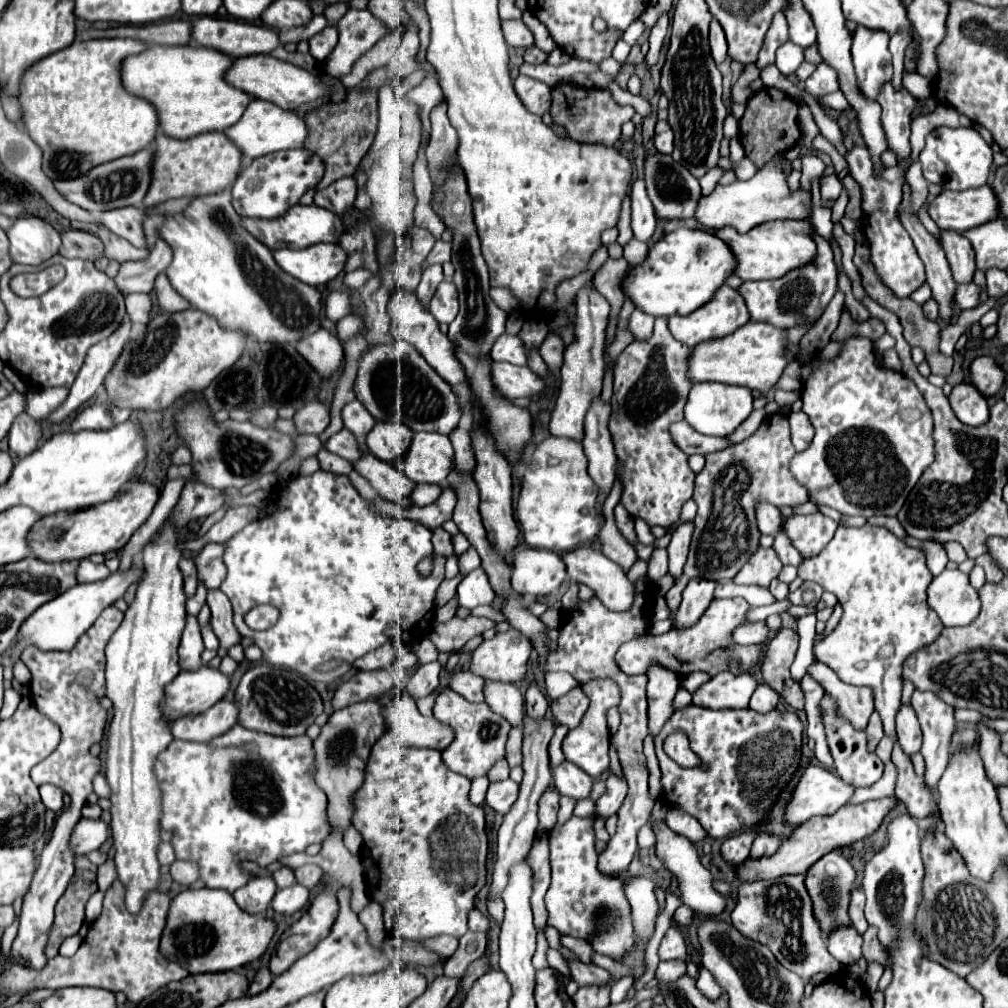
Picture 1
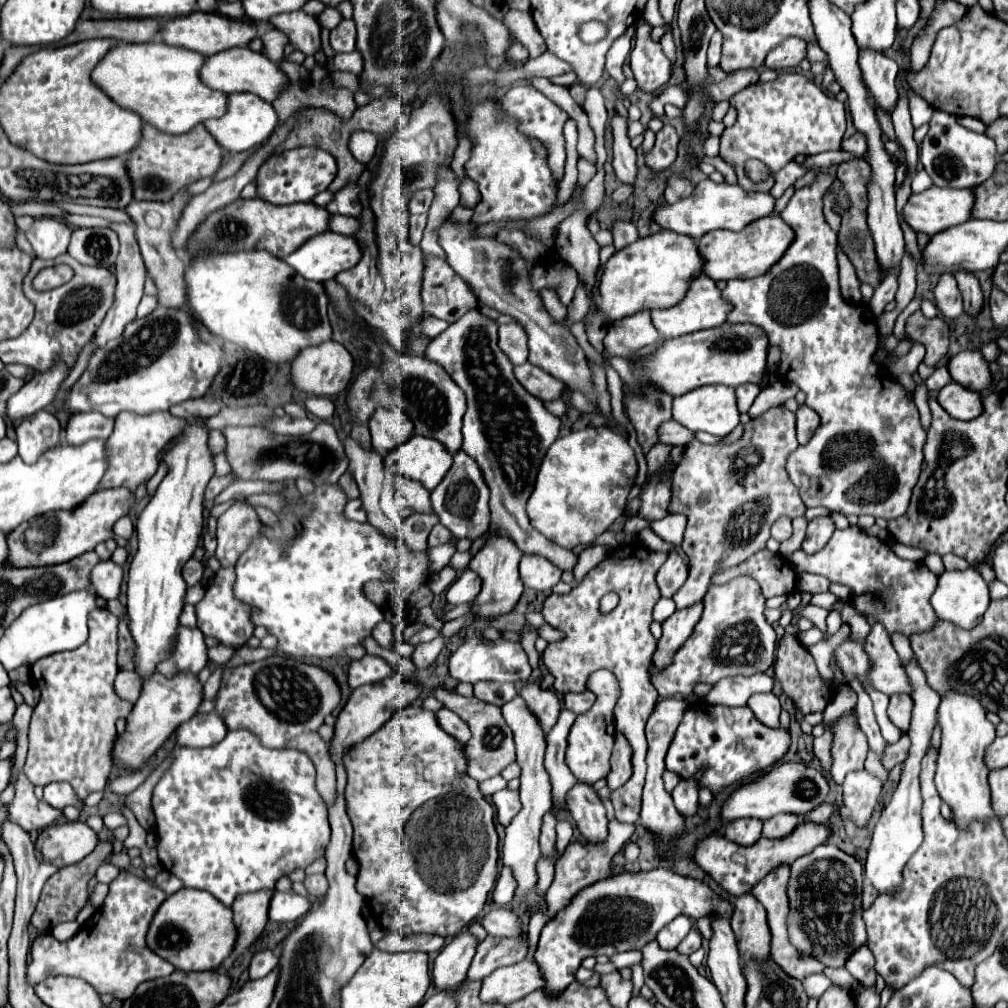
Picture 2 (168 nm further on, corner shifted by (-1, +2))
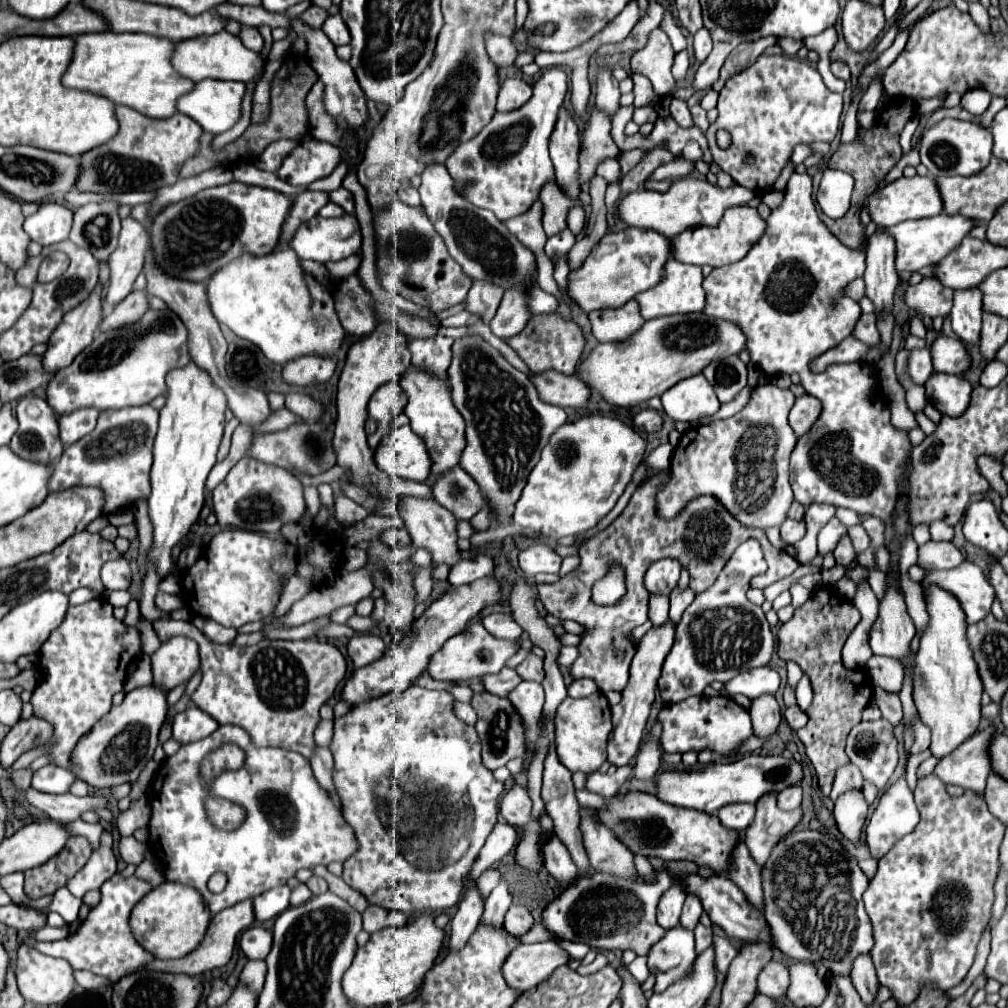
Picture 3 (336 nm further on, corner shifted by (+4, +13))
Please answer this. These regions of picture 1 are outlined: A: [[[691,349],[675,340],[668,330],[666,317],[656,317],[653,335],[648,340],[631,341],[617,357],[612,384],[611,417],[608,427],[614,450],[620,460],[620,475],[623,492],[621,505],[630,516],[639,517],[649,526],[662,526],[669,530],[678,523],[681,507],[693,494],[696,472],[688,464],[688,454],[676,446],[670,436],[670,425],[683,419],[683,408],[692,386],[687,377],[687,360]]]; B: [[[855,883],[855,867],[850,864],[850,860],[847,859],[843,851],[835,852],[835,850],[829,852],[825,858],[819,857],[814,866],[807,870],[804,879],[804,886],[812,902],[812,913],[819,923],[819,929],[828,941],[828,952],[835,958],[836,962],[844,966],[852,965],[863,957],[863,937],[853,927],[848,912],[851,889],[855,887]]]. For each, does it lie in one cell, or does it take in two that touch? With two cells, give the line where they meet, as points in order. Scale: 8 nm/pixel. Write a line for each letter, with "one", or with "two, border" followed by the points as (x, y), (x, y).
A: one
B: two, border (852, 927), (838, 927), (826, 937)

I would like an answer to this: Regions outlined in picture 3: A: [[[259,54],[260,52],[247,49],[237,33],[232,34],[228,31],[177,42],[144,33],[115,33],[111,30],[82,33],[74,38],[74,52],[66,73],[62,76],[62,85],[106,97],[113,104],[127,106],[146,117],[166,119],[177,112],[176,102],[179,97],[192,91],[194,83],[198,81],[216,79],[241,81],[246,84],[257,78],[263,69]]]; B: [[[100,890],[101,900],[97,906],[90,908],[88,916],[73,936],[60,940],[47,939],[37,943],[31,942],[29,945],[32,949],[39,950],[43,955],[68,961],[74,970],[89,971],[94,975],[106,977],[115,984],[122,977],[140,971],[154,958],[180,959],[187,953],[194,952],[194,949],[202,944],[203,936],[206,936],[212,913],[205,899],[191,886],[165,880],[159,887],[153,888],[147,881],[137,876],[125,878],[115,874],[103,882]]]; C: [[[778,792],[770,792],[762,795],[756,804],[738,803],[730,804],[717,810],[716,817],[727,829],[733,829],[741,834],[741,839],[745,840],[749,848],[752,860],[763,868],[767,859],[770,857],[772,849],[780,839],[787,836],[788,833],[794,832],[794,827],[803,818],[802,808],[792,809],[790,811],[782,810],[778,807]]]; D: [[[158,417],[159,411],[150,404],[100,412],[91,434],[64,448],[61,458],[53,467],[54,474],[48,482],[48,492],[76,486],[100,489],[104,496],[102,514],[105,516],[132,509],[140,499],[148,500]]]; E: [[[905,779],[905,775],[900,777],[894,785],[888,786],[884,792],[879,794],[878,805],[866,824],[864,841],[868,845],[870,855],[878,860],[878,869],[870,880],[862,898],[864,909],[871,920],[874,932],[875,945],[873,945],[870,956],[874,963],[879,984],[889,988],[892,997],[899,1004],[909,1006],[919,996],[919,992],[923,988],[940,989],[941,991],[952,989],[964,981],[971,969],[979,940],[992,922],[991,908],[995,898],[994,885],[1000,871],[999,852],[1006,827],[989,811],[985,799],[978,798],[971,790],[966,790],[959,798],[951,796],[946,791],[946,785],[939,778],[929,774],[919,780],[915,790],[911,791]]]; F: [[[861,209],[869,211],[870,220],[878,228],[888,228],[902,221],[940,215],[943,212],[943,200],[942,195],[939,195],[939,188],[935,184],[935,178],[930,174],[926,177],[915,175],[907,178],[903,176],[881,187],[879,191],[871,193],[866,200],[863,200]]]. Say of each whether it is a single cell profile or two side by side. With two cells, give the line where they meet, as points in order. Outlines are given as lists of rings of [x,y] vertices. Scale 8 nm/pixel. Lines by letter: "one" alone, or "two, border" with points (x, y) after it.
A: two, border (174, 42), (171, 64), (180, 74), (187, 76), (194, 82)
B: two, border (154, 888), (134, 905), (128, 917), (130, 933), (154, 957)
C: two, border (756, 804), (754, 817), (741, 835)
D: one
E: two, border (912, 791), (914, 805), (919, 813), (919, 820), (908, 833), (901, 837), (878, 860)
F: one

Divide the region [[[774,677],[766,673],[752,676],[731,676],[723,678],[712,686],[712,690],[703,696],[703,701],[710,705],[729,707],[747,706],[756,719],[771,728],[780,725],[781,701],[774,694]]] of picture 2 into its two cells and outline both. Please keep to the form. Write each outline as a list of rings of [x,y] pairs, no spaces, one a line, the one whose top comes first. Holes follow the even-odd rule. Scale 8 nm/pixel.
[[[758,673],[752,676],[731,676],[723,678],[712,686],[712,690],[703,696],[703,701],[710,705],[729,707],[747,706],[747,701],[757,693],[773,691],[774,677],[766,673]]]
[[[774,692],[757,693],[747,701],[747,707],[752,710],[756,719],[771,728],[780,725],[779,717],[781,711],[781,701]]]

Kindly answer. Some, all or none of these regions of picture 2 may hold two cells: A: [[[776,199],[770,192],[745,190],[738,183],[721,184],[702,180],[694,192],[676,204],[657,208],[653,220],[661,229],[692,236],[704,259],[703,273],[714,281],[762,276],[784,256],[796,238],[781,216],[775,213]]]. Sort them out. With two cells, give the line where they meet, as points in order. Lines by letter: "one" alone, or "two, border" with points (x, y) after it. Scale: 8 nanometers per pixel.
A: two, border (774, 213), (752, 220), (739, 231), (722, 228), (713, 229), (705, 233), (697, 241)

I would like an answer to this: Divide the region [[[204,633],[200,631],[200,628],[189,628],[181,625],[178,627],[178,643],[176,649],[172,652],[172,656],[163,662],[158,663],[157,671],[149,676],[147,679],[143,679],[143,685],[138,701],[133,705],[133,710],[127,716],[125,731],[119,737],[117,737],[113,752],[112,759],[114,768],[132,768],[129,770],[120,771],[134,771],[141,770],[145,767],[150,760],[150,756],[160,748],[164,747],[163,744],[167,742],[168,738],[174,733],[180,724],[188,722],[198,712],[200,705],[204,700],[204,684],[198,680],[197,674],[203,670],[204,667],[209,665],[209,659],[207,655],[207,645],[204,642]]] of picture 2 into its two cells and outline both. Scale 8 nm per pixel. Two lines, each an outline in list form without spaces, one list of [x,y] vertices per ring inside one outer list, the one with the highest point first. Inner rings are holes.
[[[181,625],[178,627],[178,643],[172,656],[158,663],[157,672],[171,677],[180,672],[199,674],[204,667],[209,665],[207,645],[204,642],[204,633],[200,628],[189,628]]]
[[[155,672],[152,676],[147,679],[143,679],[143,685],[138,701],[133,705],[133,710],[127,716],[125,731],[119,737],[117,737],[113,752],[112,759],[114,768],[132,768],[129,770],[120,771],[134,771],[141,770],[145,767],[150,760],[150,756],[160,748],[164,747],[163,744],[167,742],[168,738],[172,733],[174,733],[180,724],[188,722],[192,719],[198,712],[200,705],[204,700],[204,684],[198,680],[198,676],[193,675],[190,672],[180,672],[172,675],[171,677],[166,677],[165,674],[161,672]]]

